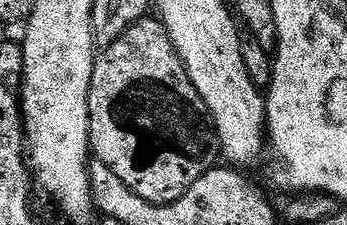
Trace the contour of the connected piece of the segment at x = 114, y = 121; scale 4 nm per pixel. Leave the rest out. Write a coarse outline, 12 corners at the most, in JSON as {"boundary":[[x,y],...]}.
{"boundary":[[157,18],[97,53],[91,153],[170,204],[220,160]]}

